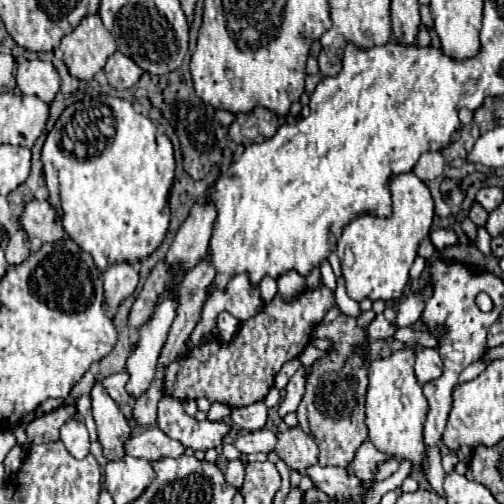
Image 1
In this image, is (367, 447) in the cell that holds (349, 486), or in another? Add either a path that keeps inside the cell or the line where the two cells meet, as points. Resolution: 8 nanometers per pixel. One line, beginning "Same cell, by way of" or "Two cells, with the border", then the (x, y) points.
Two cells, with the border (347, 467), (348, 472), (351, 473), (352, 476), (358, 478), (358, 480), (361, 480), (363, 487), (367, 489), (368, 492)

